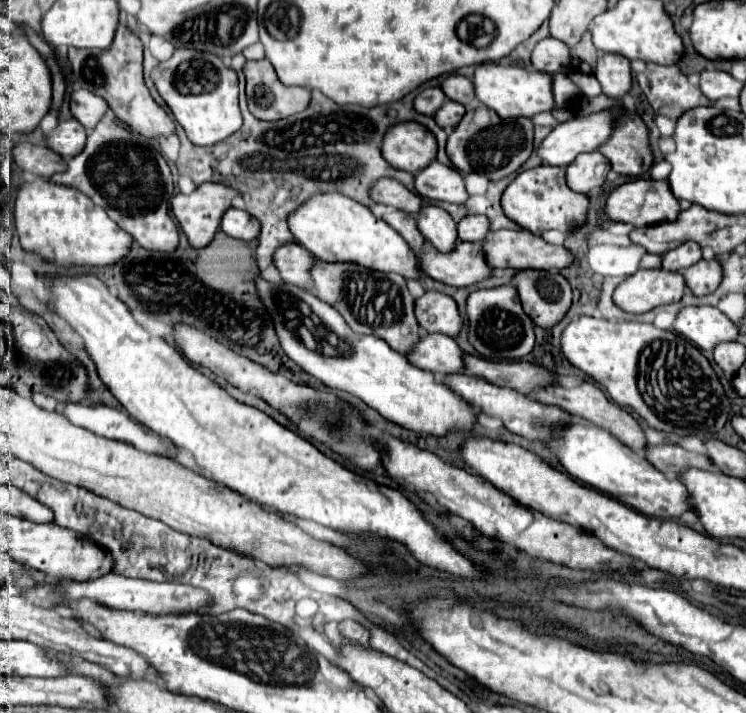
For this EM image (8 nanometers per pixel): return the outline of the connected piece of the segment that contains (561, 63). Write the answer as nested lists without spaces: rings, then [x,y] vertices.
[[[544,38],[540,40],[530,56],[532,68],[552,74],[552,72],[564,72],[568,66],[568,46],[556,38]]]

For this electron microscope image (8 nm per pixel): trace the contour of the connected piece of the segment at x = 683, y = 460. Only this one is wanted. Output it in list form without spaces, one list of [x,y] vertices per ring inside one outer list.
[[[646,444],[644,452],[646,460],[658,468],[660,472],[678,478],[680,470],[694,466],[694,468],[712,468],[712,462],[708,456],[704,454],[696,454],[696,452],[688,452],[678,444]]]

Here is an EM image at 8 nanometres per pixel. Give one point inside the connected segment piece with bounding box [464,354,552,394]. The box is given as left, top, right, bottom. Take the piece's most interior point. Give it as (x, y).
(523, 377)

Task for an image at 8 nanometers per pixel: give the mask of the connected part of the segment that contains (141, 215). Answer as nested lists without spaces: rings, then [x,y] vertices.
[[[98,122],[96,128],[88,132],[84,150],[66,164],[68,168],[54,174],[52,182],[60,182],[88,194],[146,250],[172,252],[178,246],[178,230],[168,214],[168,200],[174,194],[170,166],[150,146],[148,138],[132,132],[128,126],[124,128],[122,124]]]

